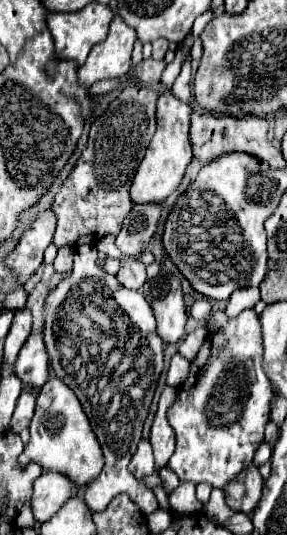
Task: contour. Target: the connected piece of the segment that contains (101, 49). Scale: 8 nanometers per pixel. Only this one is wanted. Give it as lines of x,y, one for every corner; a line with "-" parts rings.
115,16
109,28
109,36
95,44
87,56
87,62
79,68
79,82
91,86
97,80
121,78
131,70
131,52
137,34
123,18

